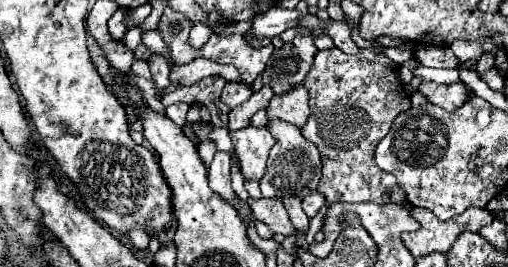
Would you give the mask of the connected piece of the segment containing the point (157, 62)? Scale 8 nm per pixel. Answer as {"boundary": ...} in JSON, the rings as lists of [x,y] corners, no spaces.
{"boundary":[[[152,54],[150,59],[148,60],[148,64],[152,79],[158,87],[157,92],[159,92],[159,96],[163,96],[163,94],[167,92],[166,89],[171,83],[169,80],[171,69],[167,61],[161,55]]]}

